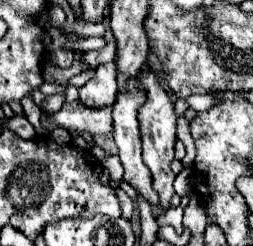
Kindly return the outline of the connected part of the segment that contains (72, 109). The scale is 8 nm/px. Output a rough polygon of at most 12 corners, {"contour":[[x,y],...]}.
{"contour":[[66,91],[49,120],[69,132],[109,134],[113,106],[87,108]]}

